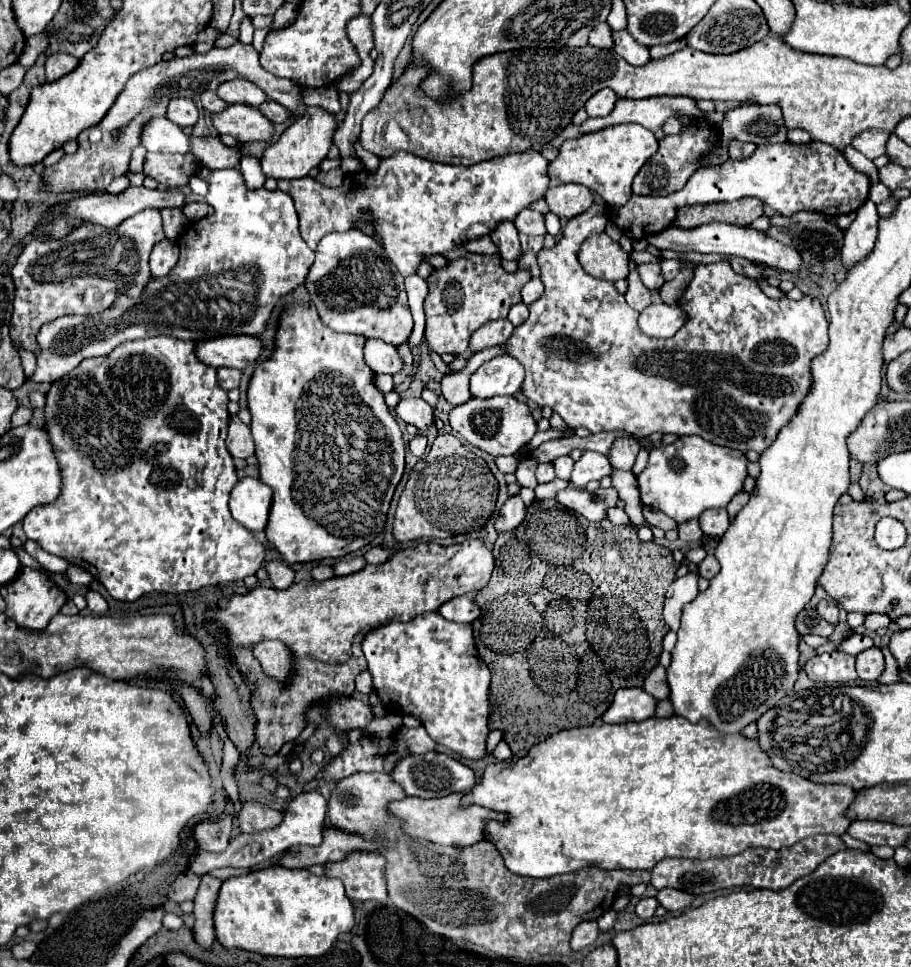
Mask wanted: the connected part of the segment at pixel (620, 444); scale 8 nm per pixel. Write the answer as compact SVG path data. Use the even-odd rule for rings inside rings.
M616 439L612 449L610 449L610 463L616 469L626 469L630 471L634 465L634 459L638 455L638 441L636 439ZM634 455L634 459L632 459Z

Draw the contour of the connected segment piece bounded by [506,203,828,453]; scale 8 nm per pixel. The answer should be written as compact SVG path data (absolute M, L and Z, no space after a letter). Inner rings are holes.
M594 203L590 209L586 209L584 213L580 213L578 217L570 219L566 223L566 227L562 229L562 235L558 239L558 243L552 249L542 247L538 251L538 265L540 265L540 279L544 283L544 293L538 301L534 301L532 305L528 305L530 309L530 317L514 329L512 337L508 339L506 347L508 347L508 355L516 357L518 361L522 361L524 369L526 369L526 379L522 383L522 393L536 401L540 407L552 407L554 413L558 413L568 427L588 427L592 433L600 433L600 431L630 431L638 437L648 437L654 431L660 433L672 433L672 435L698 435L710 443L722 445L722 447L730 447L730 449L738 449L742 453L754 449L758 453L762 453L764 449L768 449L776 435L780 433L782 427L786 427L790 423L790 419L796 415L800 403L804 401L804 397L810 391L812 385L812 373L810 373L810 363L816 355L820 355L822 351L826 351L828 347L828 321L822 309L822 303L816 297L804 295L800 301L792 301L792 299L770 299L766 297L760 287L756 285L754 279L748 279L746 275L738 275L732 271L730 263L710 263L710 265L698 265L694 269L694 277L690 281L690 285L686 287L684 295L678 299L678 305L682 307L682 311L688 315L688 321L684 323L684 327L680 329L680 333L676 333L670 339L664 341L656 341L648 335L644 335L638 327L638 313L626 303L624 295L620 295L614 287L612 281L604 281L604 279L594 279L590 277L580 265L578 265L578 249L584 243L584 239L598 235L604 231L608 223L608 209L606 205L598 205Z

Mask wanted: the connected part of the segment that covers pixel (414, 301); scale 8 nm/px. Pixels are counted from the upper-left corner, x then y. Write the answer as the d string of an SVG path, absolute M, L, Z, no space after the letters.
M412 275L406 279L406 293L408 293L408 303L410 303L410 311L414 315L414 333L412 337L408 339L407 343L414 345L414 343L420 343L422 341L422 333L424 333L424 299L428 295L428 283L418 277L418 275Z

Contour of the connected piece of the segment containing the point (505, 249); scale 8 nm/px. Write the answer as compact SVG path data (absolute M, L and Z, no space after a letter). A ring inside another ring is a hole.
M512 221L500 223L490 237L498 245L502 259L518 261L522 257L522 249L520 249L520 241L518 241L518 231L516 231Z

